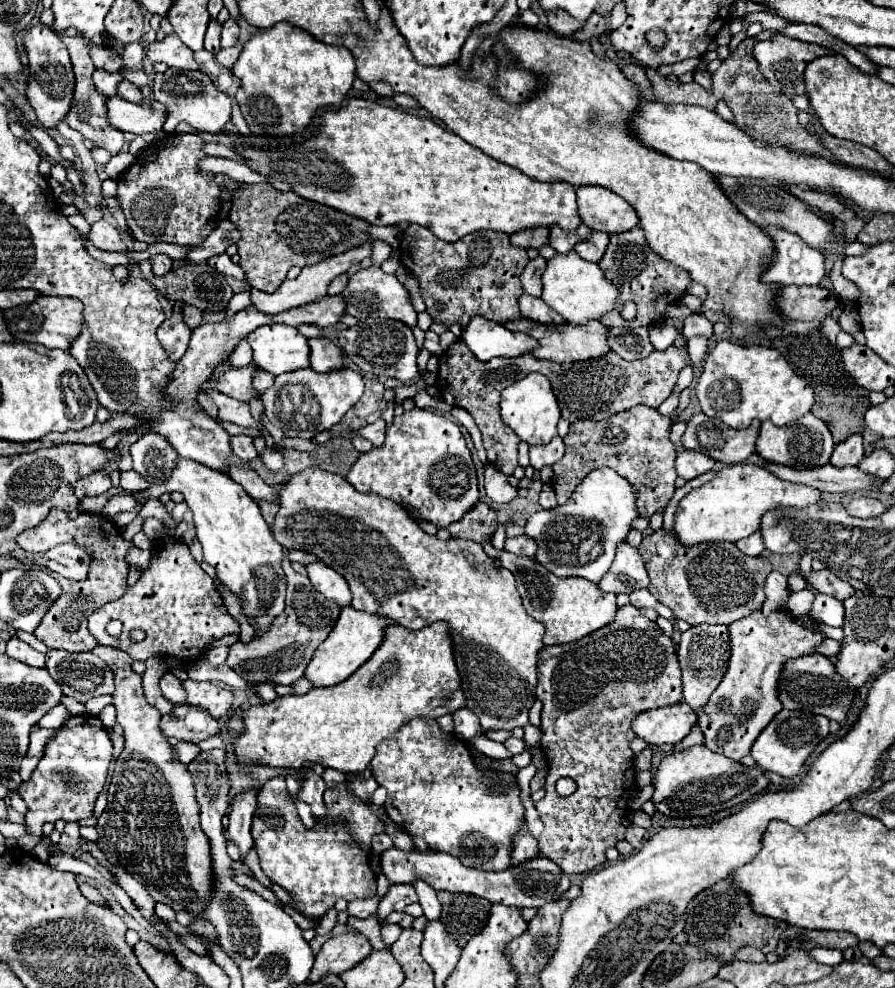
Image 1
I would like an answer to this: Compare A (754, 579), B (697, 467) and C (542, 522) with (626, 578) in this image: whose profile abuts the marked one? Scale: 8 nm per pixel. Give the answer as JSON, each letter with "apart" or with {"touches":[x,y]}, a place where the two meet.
{"A":{"touches":[645,567]},"B":"apart","C":{"touches":[612,561]}}

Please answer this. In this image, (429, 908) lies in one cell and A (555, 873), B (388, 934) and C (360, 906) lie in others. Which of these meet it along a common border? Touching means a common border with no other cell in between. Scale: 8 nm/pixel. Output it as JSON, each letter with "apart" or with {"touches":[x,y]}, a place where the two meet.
{"A":{"touches":[426,883]},"B":"apart","C":"apart"}

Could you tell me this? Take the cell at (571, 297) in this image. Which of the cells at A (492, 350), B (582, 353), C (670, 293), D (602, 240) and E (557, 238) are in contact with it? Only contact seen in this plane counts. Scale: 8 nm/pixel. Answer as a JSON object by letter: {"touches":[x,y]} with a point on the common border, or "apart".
{"A":"apart","B":{"touches":[582,324]},"C":{"touches":[610,282]},"D":{"touches":[583,257]},"E":{"touches":[565,253]}}

